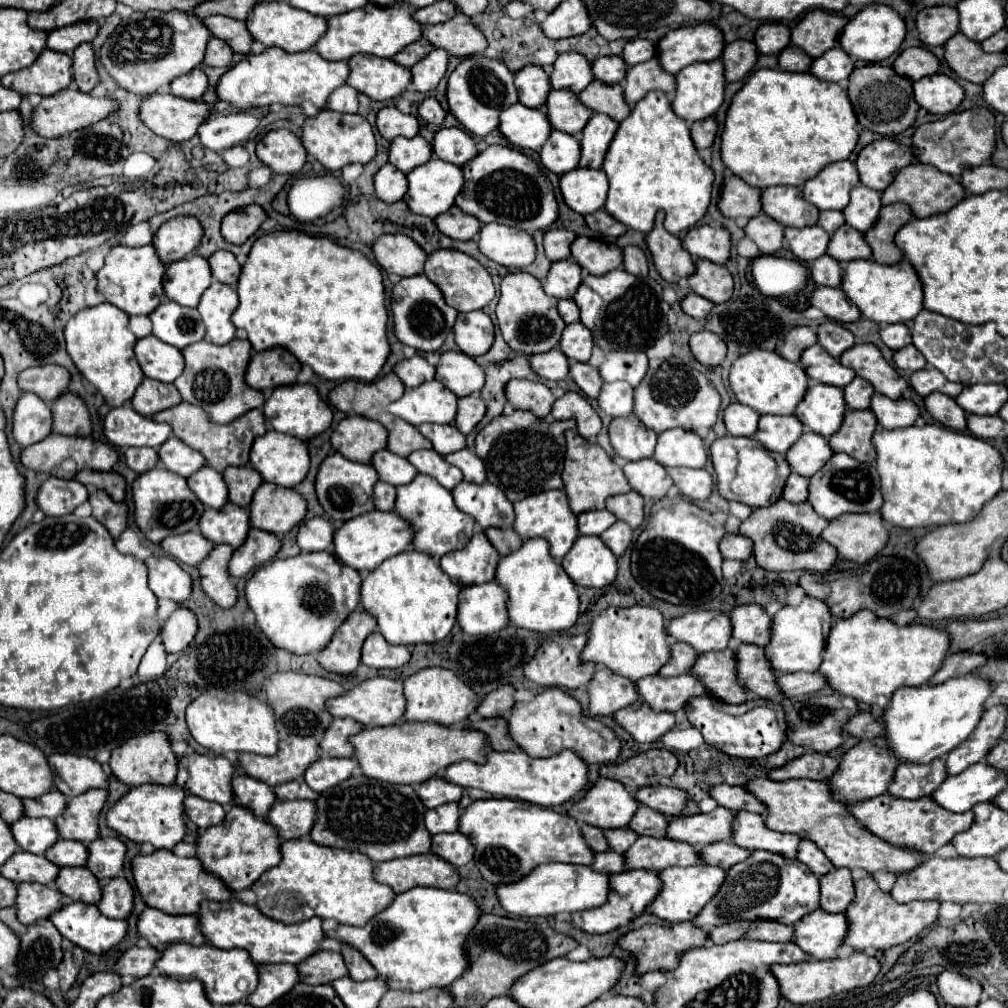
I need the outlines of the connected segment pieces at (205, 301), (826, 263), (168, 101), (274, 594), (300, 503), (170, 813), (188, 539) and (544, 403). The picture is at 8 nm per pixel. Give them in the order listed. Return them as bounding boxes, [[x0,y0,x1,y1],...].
[[198,282,238,344],[810,256,842,286],[138,92,212,142],[246,552,362,654],[250,482,308,536],[106,784,186,848],[160,532,214,566],[506,380,554,418]]

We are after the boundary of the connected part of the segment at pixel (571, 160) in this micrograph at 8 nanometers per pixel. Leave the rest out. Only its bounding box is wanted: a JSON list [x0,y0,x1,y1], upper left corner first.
[540,130,580,174]

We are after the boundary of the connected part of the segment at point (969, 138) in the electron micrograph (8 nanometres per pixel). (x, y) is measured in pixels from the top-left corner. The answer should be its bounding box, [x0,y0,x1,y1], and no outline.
[912,108,996,178]

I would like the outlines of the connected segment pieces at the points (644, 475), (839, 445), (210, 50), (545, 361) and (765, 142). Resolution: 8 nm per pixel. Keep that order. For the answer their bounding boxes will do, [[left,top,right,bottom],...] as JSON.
[[624,458,672,498],[830,410,878,462],[204,38,234,66],[530,348,570,380],[722,70,858,189]]

